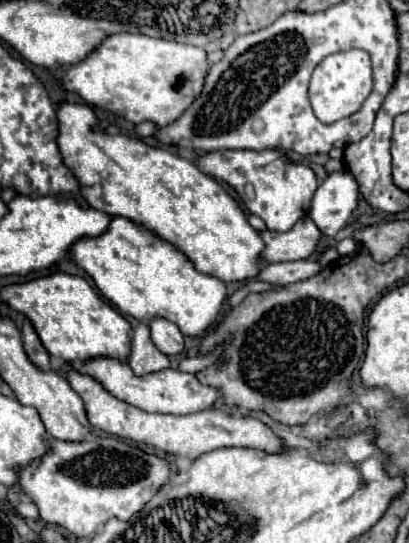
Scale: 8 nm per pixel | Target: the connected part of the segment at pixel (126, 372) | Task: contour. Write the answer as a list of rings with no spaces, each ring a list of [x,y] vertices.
[[[94,358],[94,360],[86,360],[78,366],[78,370],[82,374],[88,374],[92,378],[96,378],[98,382],[104,384],[104,388],[108,392],[112,392],[114,396],[126,400],[128,404],[134,404],[146,412],[164,412],[164,414],[190,414],[190,412],[200,412],[200,410],[208,410],[214,406],[216,398],[218,398],[218,390],[212,386],[204,386],[196,374],[186,374],[180,370],[160,370],[160,372],[152,372],[148,376],[136,376],[132,372],[132,368],[126,362],[120,360],[112,360],[112,358]]]

